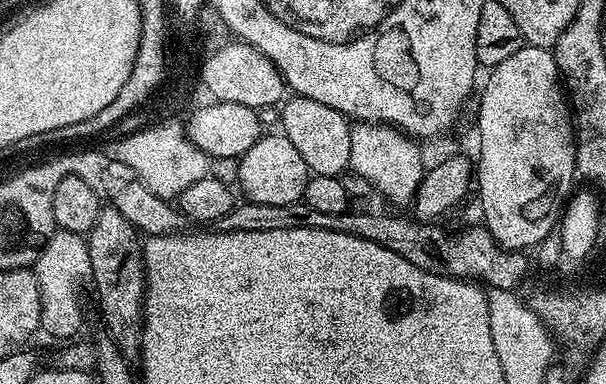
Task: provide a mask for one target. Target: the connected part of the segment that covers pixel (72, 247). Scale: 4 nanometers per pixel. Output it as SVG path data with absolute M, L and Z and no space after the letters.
M71 231L53 232L36 257L34 272L42 299L40 329L52 337L75 338L84 321L80 314L80 288L84 284L87 286L92 276L87 240L81 234Z

